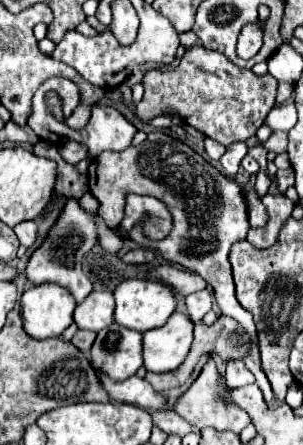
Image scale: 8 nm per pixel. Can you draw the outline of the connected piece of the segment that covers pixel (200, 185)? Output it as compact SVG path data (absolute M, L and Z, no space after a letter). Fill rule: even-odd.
M155 130L147 136L143 144L129 146L123 152L103 152L99 154L89 170L89 192L101 202L99 214L105 218L107 226L115 230L123 240L133 240L141 246L149 246L169 262L181 264L187 270L191 270L207 280L213 288L215 300L225 316L235 318L243 330L249 334L253 348L243 360L245 366L255 374L257 386L261 388L267 404L273 404L273 392L267 382L267 376L261 370L261 360L259 360L259 348L255 346L257 342L257 330L253 324L253 316L247 314L247 310L237 302L235 298L235 286L233 286L233 276L231 276L231 264L229 264L229 250L235 242L245 240L249 226L249 216L247 216L247 202L245 202L245 190L235 182L229 180L227 176L221 176L217 168L213 168L207 160L203 160L193 148L187 144L175 140L173 136ZM127 194L147 194L155 196L161 202L167 204L171 216L173 216L173 230L171 234L161 240L153 242L147 240L143 234L137 232L121 232L121 220L123 220L123 210L125 210L125 198Z

